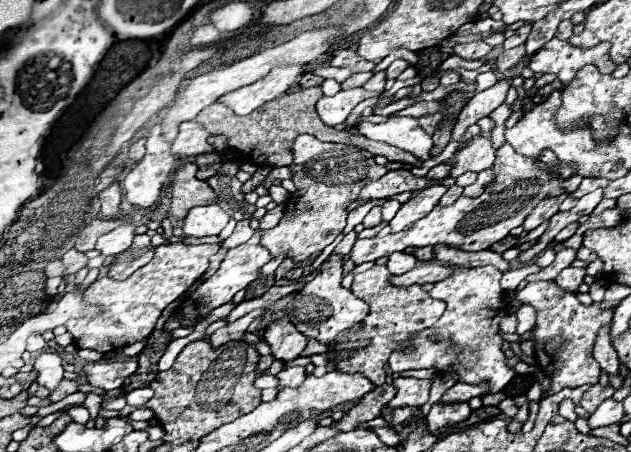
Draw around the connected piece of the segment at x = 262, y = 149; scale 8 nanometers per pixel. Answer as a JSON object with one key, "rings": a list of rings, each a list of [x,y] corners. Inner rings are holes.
{"rings":[[[310,87],[310,89],[298,89],[292,91],[276,101],[268,101],[262,107],[258,107],[256,111],[252,111],[246,117],[238,117],[234,111],[230,111],[226,105],[214,103],[206,109],[202,109],[196,117],[196,121],[210,133],[210,135],[226,135],[228,137],[228,145],[242,151],[248,161],[256,163],[256,165],[272,165],[272,167],[280,167],[286,163],[286,153],[292,151],[292,143],[296,139],[296,135],[302,133],[310,133],[320,141],[332,141],[332,143],[346,143],[346,145],[354,145],[360,149],[370,151],[372,155],[384,155],[388,161],[400,161],[406,165],[420,165],[420,161],[406,153],[400,151],[398,147],[392,147],[388,143],[378,143],[378,141],[370,141],[360,133],[350,133],[350,131],[338,131],[334,127],[324,125],[318,115],[316,115],[316,103],[322,97],[322,89],[320,87]]]}

